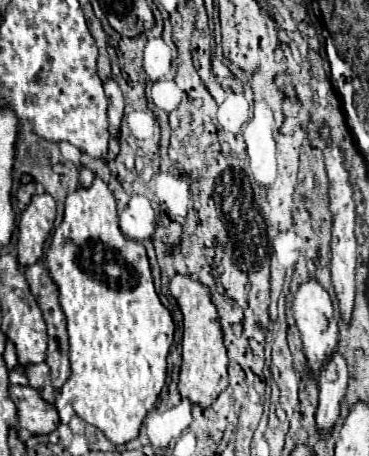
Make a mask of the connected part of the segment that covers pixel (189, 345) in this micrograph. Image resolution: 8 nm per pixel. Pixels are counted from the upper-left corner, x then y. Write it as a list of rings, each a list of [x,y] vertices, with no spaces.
[[[176,275],[170,281],[170,295],[176,299],[184,317],[182,367],[180,367],[180,379],[178,379],[178,393],[182,399],[188,397],[188,401],[206,409],[228,387],[228,373],[226,373],[228,357],[222,345],[222,329],[216,315],[216,307],[210,299],[208,289],[186,275]]]

